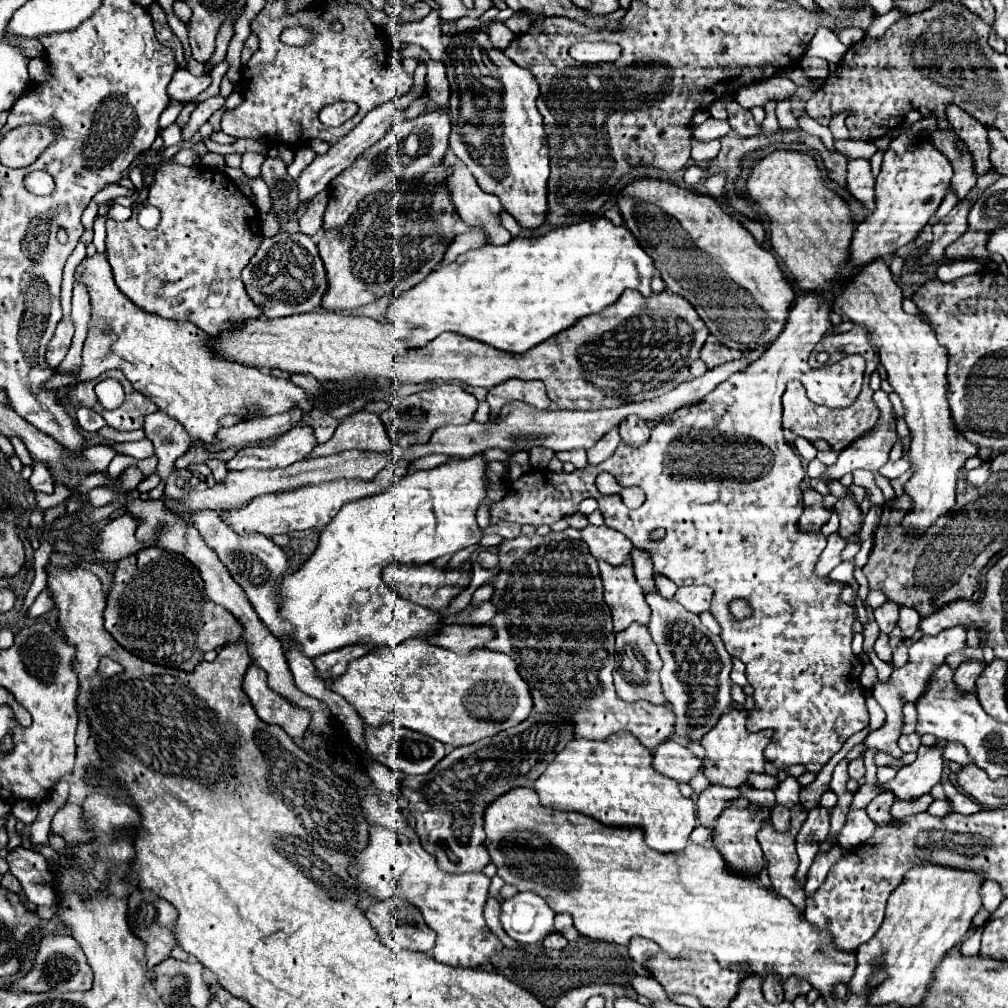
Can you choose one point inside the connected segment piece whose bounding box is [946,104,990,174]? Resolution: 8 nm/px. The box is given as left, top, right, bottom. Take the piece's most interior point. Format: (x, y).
(968, 128)

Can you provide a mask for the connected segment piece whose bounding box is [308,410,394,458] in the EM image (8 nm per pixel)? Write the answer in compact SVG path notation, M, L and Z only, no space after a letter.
M360 410L348 418L344 418L334 436L326 444L314 446L310 458L316 456L332 456L346 450L368 450L368 452L388 452L392 450L394 442L386 432L378 414Z

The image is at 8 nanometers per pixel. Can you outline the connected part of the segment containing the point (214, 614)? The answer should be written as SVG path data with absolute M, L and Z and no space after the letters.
M144 548L138 554L132 554L118 562L118 568L114 572L114 584L108 594L108 606L104 610L104 620L106 630L134 656L152 664L178 668L184 672L192 672L194 666L202 660L204 652L222 648L226 642L236 642L242 638L244 632L236 616L232 616L228 610L208 598L204 590L204 580L194 564L176 552L160 548Z

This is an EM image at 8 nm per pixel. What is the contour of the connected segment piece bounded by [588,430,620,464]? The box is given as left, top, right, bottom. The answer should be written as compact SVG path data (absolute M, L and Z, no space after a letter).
M610 430L596 446L592 446L588 450L588 464L600 464L600 462L604 462L606 458L612 456L612 452L618 448L618 444L620 444L618 430Z

